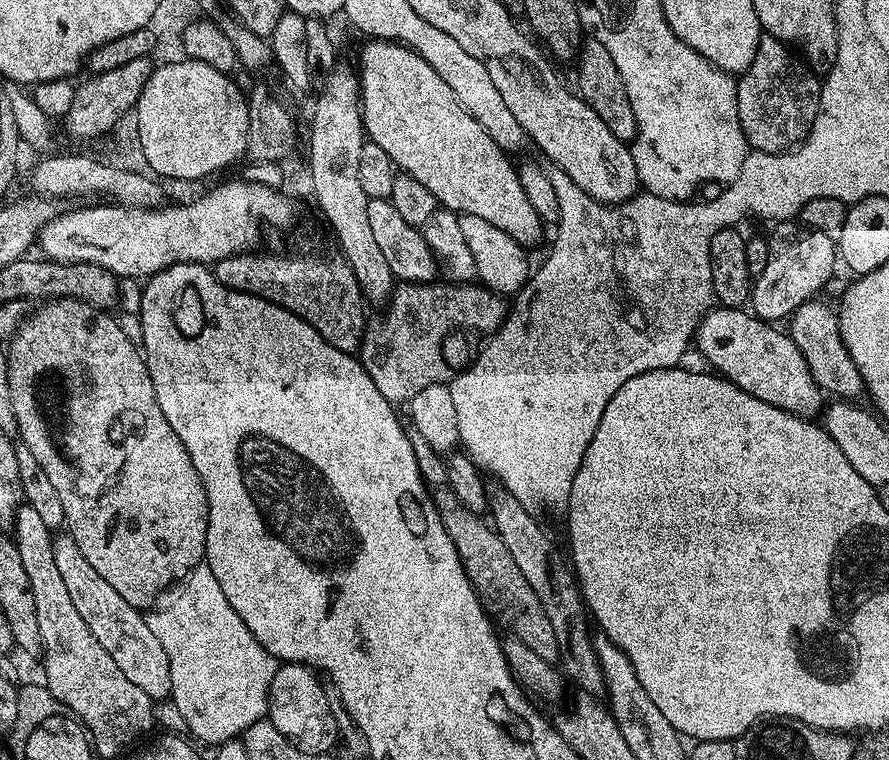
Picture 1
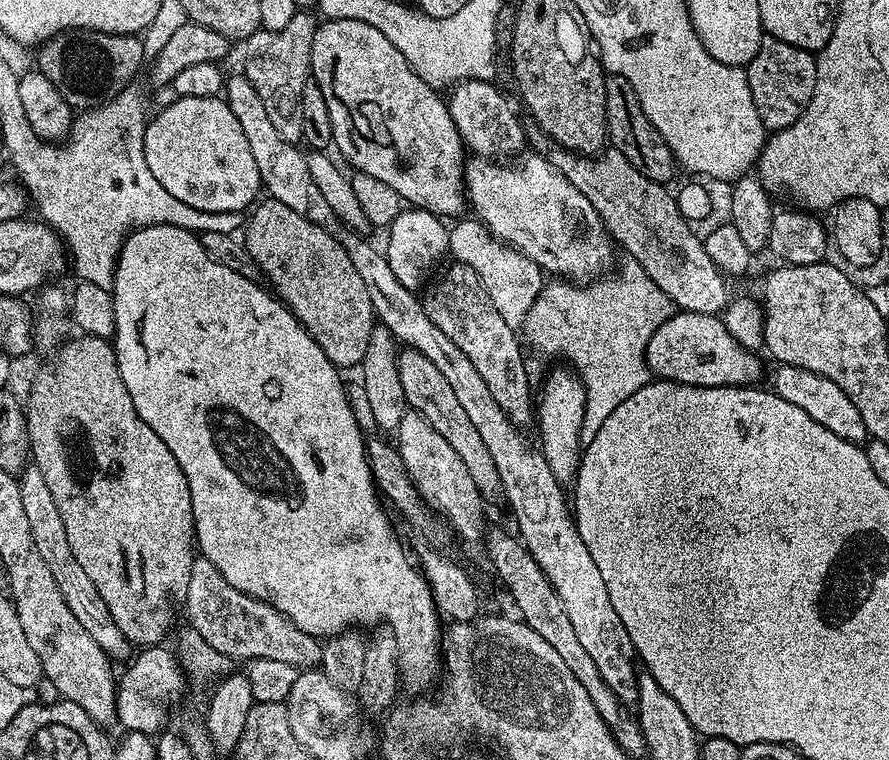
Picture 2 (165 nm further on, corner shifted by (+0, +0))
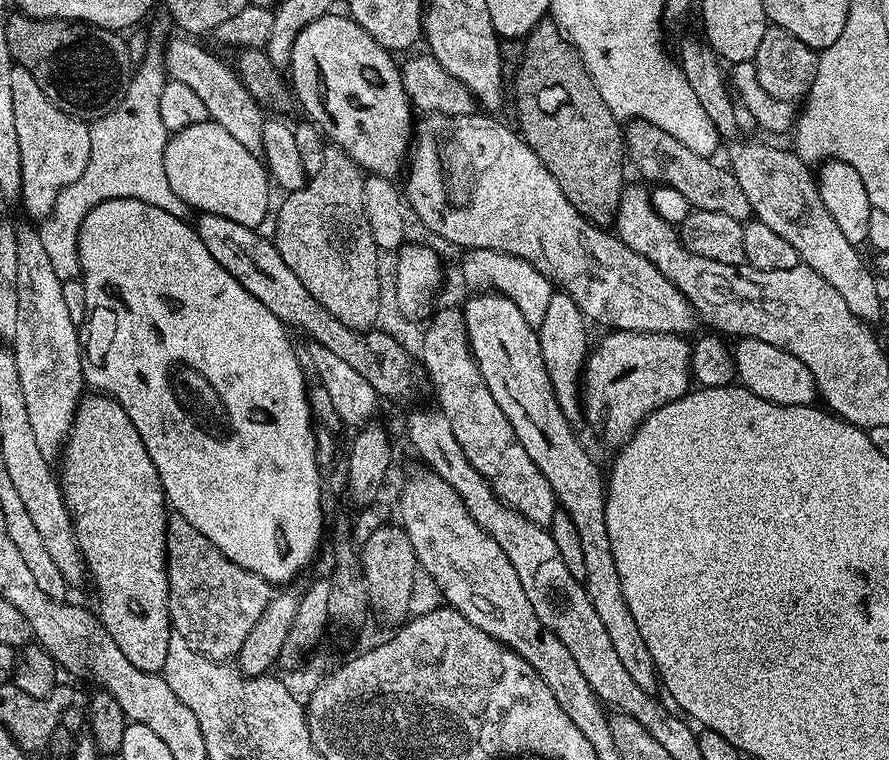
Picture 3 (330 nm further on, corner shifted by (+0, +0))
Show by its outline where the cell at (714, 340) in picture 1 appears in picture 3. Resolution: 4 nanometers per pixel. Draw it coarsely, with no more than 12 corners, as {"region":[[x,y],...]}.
{"region":[[609,331],[588,353],[582,416],[623,446],[682,398],[692,345]]}

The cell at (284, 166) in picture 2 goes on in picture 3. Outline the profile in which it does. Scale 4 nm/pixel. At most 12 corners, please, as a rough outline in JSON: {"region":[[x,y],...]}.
{"region":[[178,38],[164,67],[251,153],[263,151],[264,110],[235,69]]}

